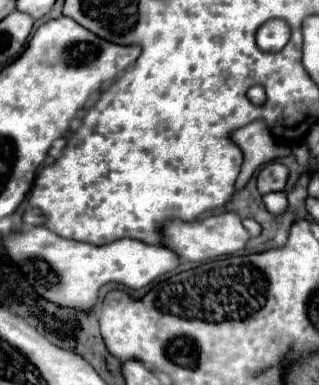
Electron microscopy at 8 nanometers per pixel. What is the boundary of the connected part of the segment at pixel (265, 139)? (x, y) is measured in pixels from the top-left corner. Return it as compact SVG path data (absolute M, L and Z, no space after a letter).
M253 121L245 127L241 127L239 131L235 131L233 141L241 147L241 151L245 155L245 167L241 169L241 173L237 177L237 191L241 191L247 185L247 181L251 179L253 171L259 165L291 153L289 147L277 145L271 131L261 121Z

